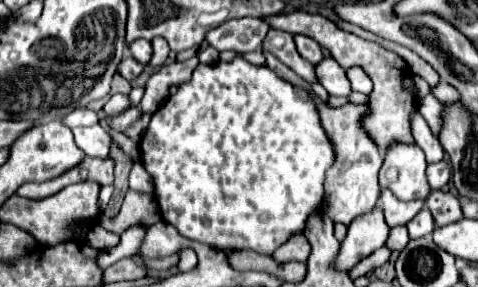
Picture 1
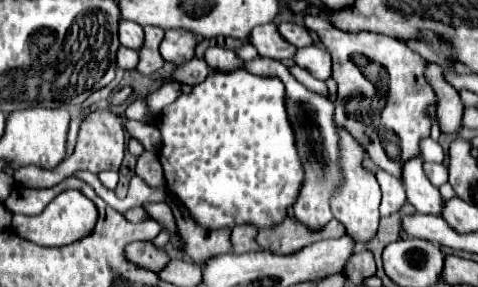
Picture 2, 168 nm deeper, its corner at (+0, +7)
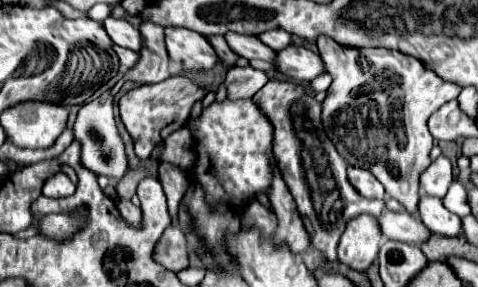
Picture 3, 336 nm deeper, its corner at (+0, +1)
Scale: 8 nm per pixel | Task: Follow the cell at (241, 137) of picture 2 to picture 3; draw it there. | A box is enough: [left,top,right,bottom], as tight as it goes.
[193,99,273,207]

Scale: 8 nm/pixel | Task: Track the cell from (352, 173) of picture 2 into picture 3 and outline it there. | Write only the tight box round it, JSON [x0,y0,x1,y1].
[339,215,381,271]

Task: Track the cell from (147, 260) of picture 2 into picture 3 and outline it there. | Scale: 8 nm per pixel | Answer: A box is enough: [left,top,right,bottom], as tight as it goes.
[155,227,189,271]

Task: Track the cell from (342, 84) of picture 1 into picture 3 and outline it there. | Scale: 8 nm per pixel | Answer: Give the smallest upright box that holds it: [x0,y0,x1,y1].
[273,45,325,83]

